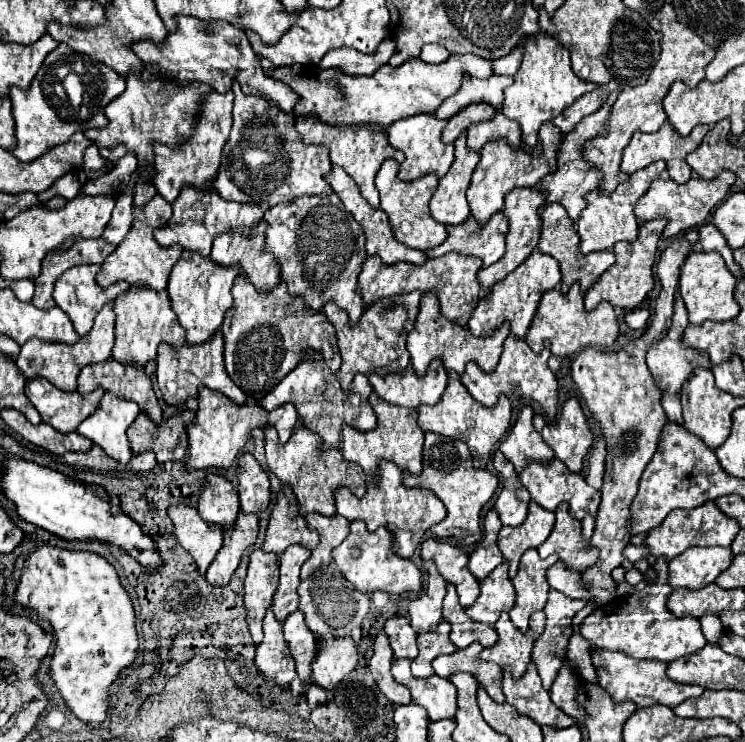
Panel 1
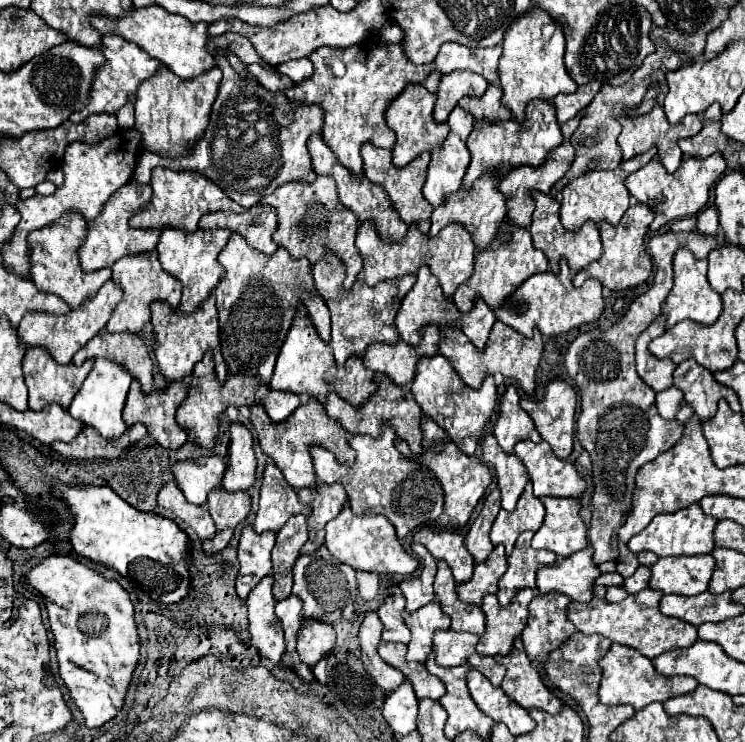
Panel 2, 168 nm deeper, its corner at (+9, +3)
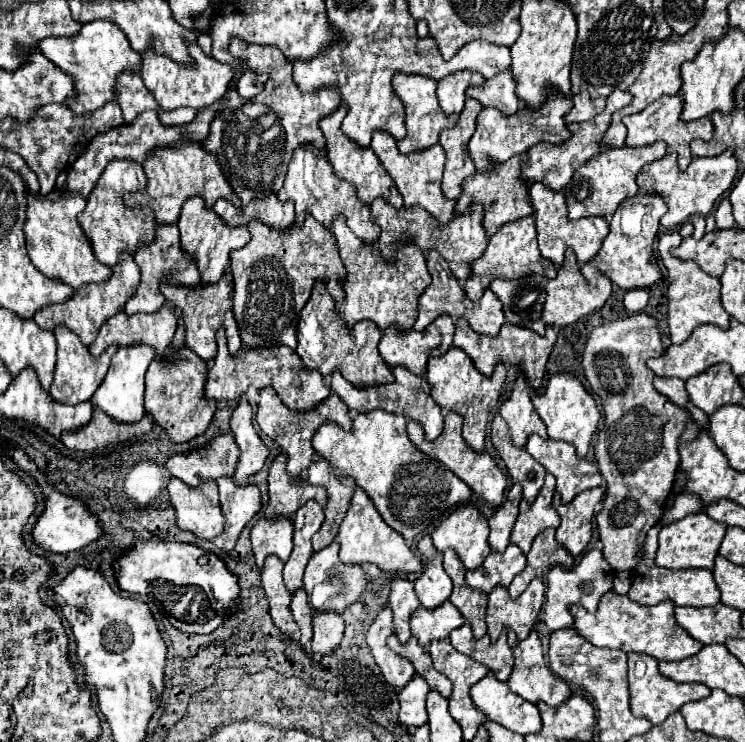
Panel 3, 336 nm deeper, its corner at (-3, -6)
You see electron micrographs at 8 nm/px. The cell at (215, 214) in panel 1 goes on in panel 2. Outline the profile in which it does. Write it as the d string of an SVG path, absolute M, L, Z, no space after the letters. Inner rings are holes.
M154 169L152 171L152 203L138 211L136 215L130 217L130 225L136 229L166 229L166 227L176 227L184 229L188 233L198 229L198 221L206 213L216 213L216 211L244 211L238 203L234 203L216 183L212 183L208 177L192 171L170 171L170 169Z

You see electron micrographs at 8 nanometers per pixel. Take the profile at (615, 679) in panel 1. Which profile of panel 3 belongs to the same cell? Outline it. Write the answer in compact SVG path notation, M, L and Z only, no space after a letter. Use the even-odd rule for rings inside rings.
M628 654L628 684L630 684L630 708L634 716L650 720L654 726L664 722L670 714L678 712L686 702L702 700L710 694L710 688L704 684L680 684L664 678L658 672L658 660L648 654Z

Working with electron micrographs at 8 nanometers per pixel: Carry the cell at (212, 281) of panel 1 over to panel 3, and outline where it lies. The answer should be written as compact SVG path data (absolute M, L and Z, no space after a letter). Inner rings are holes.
M192 198L184 202L184 208L180 212L180 220L178 220L178 228L180 228L180 236L182 236L182 248L196 258L198 262L198 270L200 270L200 280L204 280L204 284L212 284L218 282L230 262L230 252L238 250L242 246L248 244L250 240L250 232L246 226L228 226L220 220L220 216L216 216L216 212L212 208L208 208L204 204L204 200L200 198Z

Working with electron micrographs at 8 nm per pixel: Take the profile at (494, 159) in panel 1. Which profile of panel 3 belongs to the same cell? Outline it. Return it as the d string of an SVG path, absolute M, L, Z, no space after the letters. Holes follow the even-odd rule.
M552 96L552 100L544 100L544 104L536 112L532 112L532 108L520 108L512 116L504 116L496 108L482 108L476 118L476 132L468 142L468 150L476 168L488 170L490 164L486 158L492 158L494 162L504 162L512 156L524 154L530 146L538 142L552 142L552 144L566 142L570 136L570 130L566 128L564 114L570 108L572 108L570 96Z

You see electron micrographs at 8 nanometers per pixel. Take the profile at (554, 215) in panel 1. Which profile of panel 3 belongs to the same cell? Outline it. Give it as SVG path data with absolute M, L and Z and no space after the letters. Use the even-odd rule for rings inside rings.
M532 184L530 186L530 202L534 206L534 218L536 218L536 228L538 228L538 246L540 254L554 264L562 264L566 248L574 248L578 264L584 264L592 260L604 238L608 236L608 222L604 216L594 216L594 218L584 218L584 220L568 220L566 212L566 200L562 192L552 192L552 188L544 188L544 184Z

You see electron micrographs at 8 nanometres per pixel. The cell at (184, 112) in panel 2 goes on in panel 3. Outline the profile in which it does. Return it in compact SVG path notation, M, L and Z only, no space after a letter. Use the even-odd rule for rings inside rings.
M188 42L188 52L192 52L194 66L176 64L168 56L156 56L156 52L144 52L144 56L142 56L142 64L144 64L142 80L164 110L174 110L180 106L192 106L192 108L200 110L204 106L210 106L226 94L228 84L234 78L232 68L216 62L212 56L206 56L196 42Z

